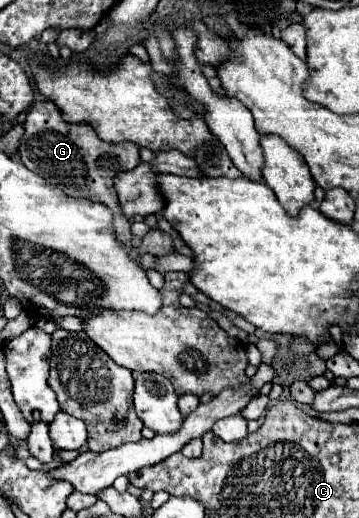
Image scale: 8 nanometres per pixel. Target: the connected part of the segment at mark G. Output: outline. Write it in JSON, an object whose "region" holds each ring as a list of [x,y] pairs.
{"region":[[[37,101],[25,117],[25,133],[19,145],[21,163],[47,179],[47,183],[59,187],[71,197],[85,197],[97,201],[121,213],[119,201],[113,189],[113,177],[119,171],[135,169],[139,159],[139,147],[135,143],[107,143],[97,137],[93,127],[65,123],[59,109],[51,101]]]}

